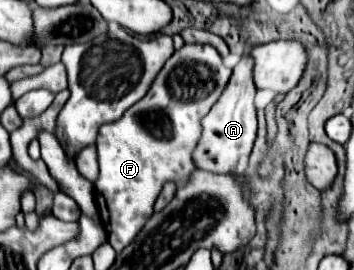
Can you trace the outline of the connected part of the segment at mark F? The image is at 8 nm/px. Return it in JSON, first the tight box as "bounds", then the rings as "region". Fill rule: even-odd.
{"bounds":[95,44,231,252],"region":[[[183,44],[165,62],[149,92],[125,110],[119,120],[99,128],[95,142],[99,160],[95,204],[115,252],[121,252],[139,234],[153,214],[153,204],[163,184],[167,180],[183,184],[187,174],[195,170],[191,150],[201,134],[199,122],[223,92],[229,76],[231,68],[223,64],[211,44]]]}

